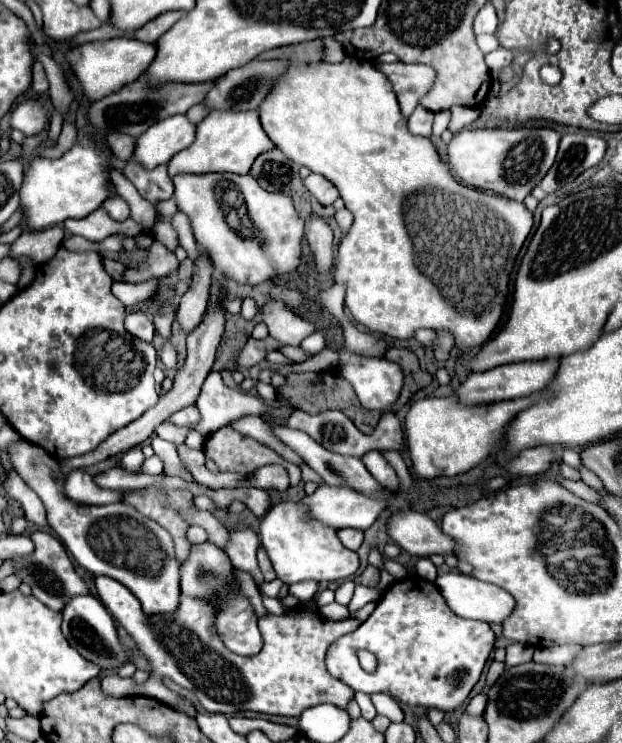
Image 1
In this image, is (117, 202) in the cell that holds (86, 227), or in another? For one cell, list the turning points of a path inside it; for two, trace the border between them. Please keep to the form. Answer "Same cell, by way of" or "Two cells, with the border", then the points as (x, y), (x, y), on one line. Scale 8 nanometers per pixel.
Two cells, with the border (102, 206), (103, 209), (105, 209), (105, 211), (117, 222), (124, 222), (125, 220), (130, 218)

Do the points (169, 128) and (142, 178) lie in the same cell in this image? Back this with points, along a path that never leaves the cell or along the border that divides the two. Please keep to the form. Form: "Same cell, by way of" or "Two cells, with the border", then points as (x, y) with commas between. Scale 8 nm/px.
Two cells, with the border (132, 159), (140, 163), (141, 167), (150, 169), (154, 169), (154, 167), (159, 167), (160, 165), (167, 164)

